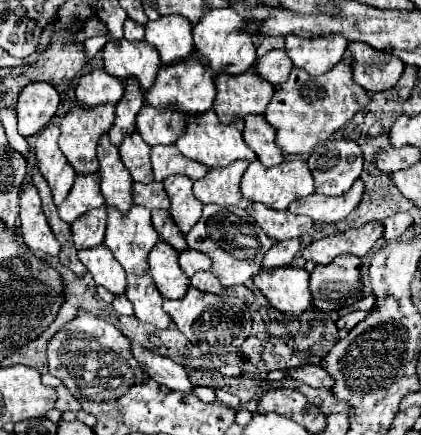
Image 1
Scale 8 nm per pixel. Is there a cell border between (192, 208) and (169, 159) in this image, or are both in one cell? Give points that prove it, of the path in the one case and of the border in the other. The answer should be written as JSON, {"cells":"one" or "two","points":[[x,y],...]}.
{"cells":"two","points":[[163,182],[172,175],[186,175],[186,177],[193,179],[193,181]]}

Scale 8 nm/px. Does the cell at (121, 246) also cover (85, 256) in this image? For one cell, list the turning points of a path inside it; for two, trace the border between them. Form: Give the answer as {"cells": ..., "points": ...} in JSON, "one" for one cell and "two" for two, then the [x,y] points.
{"cells":"two","points":[[103,244],[106,247],[108,247],[109,250],[112,250],[114,257],[118,260],[118,263],[122,265],[124,271],[127,274]]}

